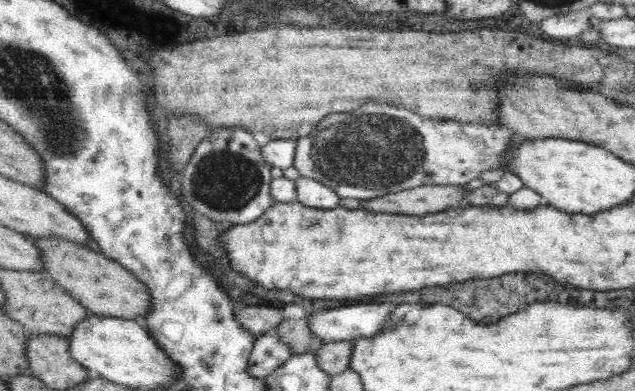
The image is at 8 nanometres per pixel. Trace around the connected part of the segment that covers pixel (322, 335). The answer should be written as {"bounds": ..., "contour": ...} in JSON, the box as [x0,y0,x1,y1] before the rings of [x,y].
{"bounds":[307,303,390,343],"contour":[[[349,303],[307,316],[310,332],[324,343],[353,341],[380,332],[390,316],[390,307],[383,303]]]}

